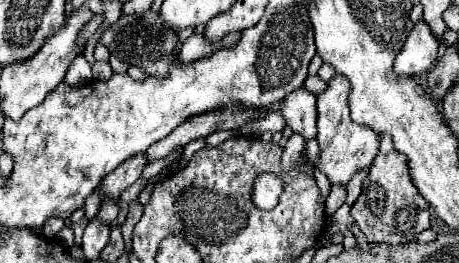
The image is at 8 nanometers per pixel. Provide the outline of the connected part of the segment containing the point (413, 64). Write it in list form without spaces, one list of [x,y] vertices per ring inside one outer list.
[[[418,20],[406,38],[406,44],[394,60],[394,72],[414,76],[428,70],[438,56],[440,40],[434,38],[424,20]]]

